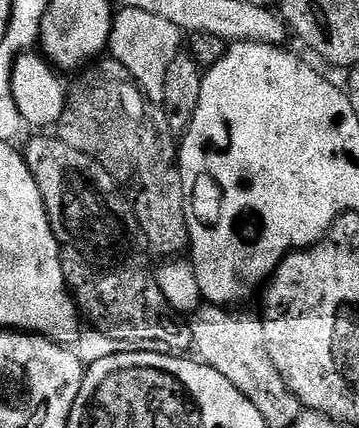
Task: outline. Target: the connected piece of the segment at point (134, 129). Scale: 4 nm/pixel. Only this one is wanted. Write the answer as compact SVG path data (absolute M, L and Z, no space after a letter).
M110 56L88 65L79 76L75 83L70 83L66 91L63 115L57 123L58 138L69 144L69 148L77 148L77 152L85 152L93 160L97 160L114 176L115 181L129 195L135 214L139 217L139 223L147 237L148 247L156 255L157 253L167 254L163 256L182 255L179 253L182 250L184 253L189 246L188 196L183 190L179 171L177 136L171 131L171 125L162 105L150 102L143 94L143 89L135 83L133 76L125 68L125 64L116 62Z

